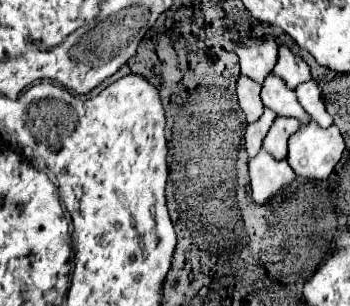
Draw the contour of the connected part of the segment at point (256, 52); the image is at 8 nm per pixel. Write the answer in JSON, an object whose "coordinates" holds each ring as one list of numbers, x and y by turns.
{"coordinates":[[243,38,243,44,237,48,237,56,241,74,249,76,257,84,263,84,263,80,273,72,277,64,277,44,271,38]]}

